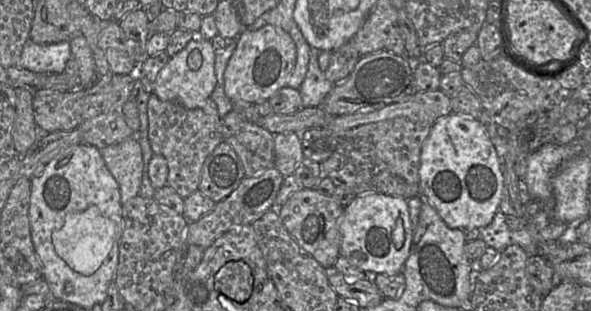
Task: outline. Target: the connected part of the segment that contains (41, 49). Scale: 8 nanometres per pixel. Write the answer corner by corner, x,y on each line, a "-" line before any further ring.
29,37
17,66
34,73
61,74
69,58
71,58
70,41
37,44

